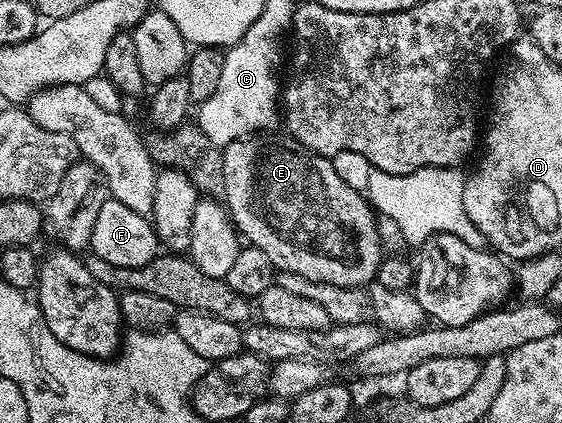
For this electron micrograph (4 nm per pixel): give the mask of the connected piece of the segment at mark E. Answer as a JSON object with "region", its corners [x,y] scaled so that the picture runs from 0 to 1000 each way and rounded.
{"region":[[[461,312],[457,317],[436,317],[420,331],[407,336],[395,359],[399,378],[399,435],[395,437],[393,466],[399,470],[399,485],[409,501],[409,515],[416,525],[416,539],[425,556],[443,579],[463,586],[484,615],[489,641],[495,643],[527,643],[527,652],[548,652],[548,662],[562,662],[577,671],[598,671],[600,676],[633,676],[649,678],[664,669],[673,655],[673,636],[680,629],[683,589],[678,577],[676,548],[673,546],[673,513],[664,487],[658,482],[657,466],[646,452],[633,444],[619,444],[605,416],[598,416],[598,397],[591,397],[587,376],[573,364],[557,364],[552,355],[530,338],[520,324],[504,322],[493,326],[488,312]]]}

